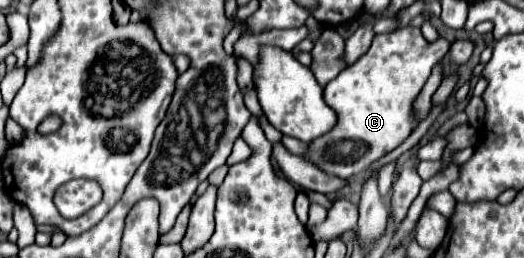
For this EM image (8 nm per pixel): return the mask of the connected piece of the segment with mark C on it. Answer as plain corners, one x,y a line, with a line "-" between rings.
420,27
376,35
370,49
324,87
324,101
334,109
336,125
306,147
304,159
318,165
326,175
348,179
402,145
416,127
412,101
430,77
432,67
448,53
448,47
450,43
444,37
428,43

